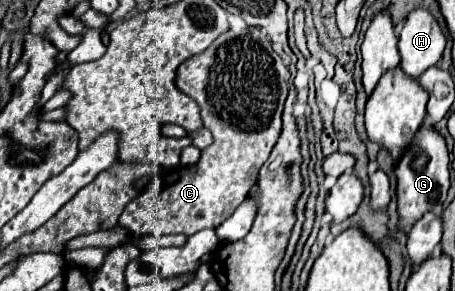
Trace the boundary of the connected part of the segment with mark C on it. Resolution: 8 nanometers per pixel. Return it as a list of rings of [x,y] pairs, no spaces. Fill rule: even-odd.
[[[230,28],[202,54],[180,64],[176,84],[200,106],[202,122],[212,132],[214,144],[202,150],[196,164],[170,170],[164,180],[156,176],[152,198],[148,190],[142,190],[124,208],[118,224],[132,236],[192,236],[228,220],[256,184],[258,170],[280,136],[288,76],[290,72],[272,48],[270,36],[262,34],[260,28]]]

